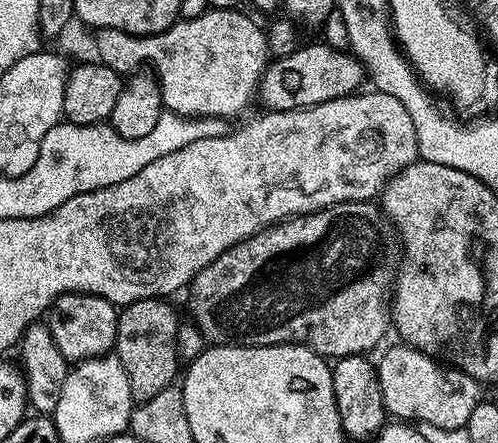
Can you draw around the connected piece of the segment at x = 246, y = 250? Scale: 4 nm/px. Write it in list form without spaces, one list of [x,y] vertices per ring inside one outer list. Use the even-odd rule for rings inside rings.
[[[374,201],[369,202],[342,202],[312,214],[296,214],[294,218],[286,218],[284,222],[276,222],[274,226],[266,226],[257,231],[253,237],[239,242],[233,248],[221,252],[213,264],[209,264],[192,280],[190,321],[198,326],[204,339],[211,344],[234,344],[236,346],[285,346],[298,344],[308,346],[313,352],[323,355],[328,360],[338,360],[345,356],[361,354],[370,355],[371,349],[386,336],[392,325],[391,299],[395,289],[395,280],[403,260],[403,243],[399,232],[391,219],[383,213]]]

